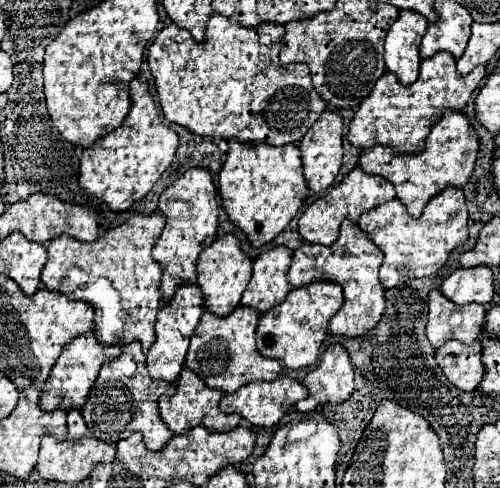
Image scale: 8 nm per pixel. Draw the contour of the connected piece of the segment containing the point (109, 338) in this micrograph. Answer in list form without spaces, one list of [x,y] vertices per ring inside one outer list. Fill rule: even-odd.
[[[154,212],[150,216],[136,214],[90,244],[78,242],[70,236],[58,236],[52,242],[48,242],[48,264],[42,270],[42,284],[52,292],[60,292],[68,298],[88,302],[94,308],[94,334],[100,344],[112,346],[120,342],[130,344],[138,340],[142,344],[142,350],[146,352],[156,338],[154,324],[156,324],[156,314],[162,306],[160,302],[162,270],[158,262],[152,258],[152,246],[162,234],[162,230],[164,230],[164,216],[160,212]]]

